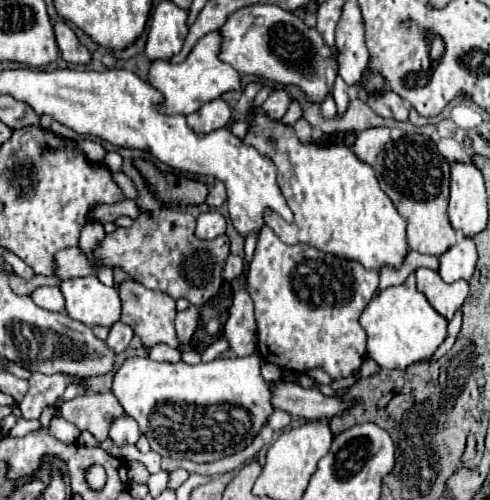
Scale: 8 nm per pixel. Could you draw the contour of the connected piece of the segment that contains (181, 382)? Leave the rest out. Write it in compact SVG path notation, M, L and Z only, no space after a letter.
M248 355L244 359L218 357L210 363L198 365L188 365L184 361L172 365L158 363L148 357L132 357L126 359L118 369L112 391L124 407L126 415L130 415L138 423L142 435L146 435L148 439L158 439L150 441L150 447L156 453L172 459L190 459L194 463L212 463L242 451L252 443L252 439L266 425L268 417L274 413L272 383L260 375L258 355Z

